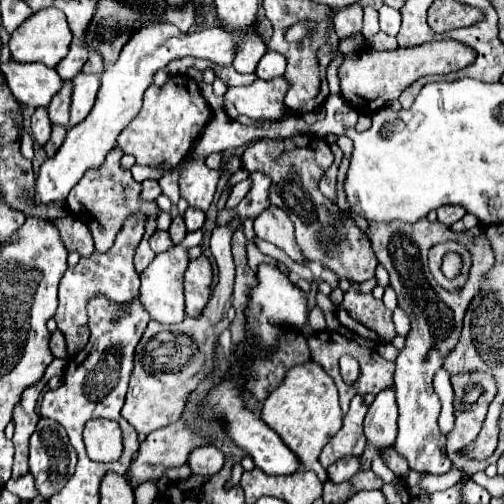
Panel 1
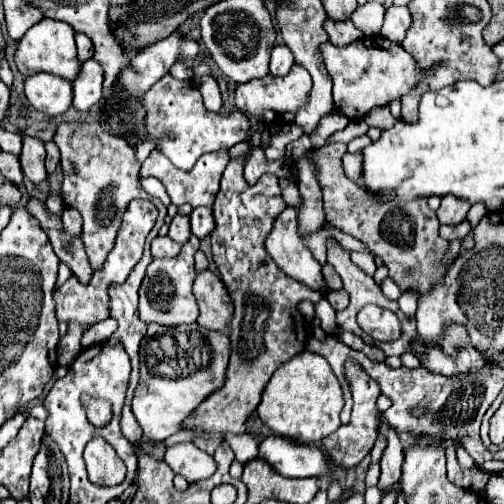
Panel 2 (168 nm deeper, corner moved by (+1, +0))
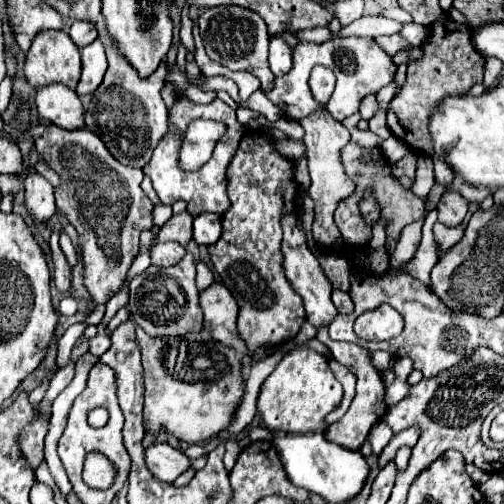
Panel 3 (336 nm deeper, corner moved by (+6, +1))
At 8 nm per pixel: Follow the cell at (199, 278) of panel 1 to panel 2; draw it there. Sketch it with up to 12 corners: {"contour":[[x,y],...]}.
{"contour":[[198,272],[194,296],[198,324],[224,330],[234,304],[222,280]]}

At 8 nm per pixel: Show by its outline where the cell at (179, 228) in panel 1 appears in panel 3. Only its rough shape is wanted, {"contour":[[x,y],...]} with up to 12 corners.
{"contour":[[173,215],[157,233],[159,241],[187,245],[193,217]]}

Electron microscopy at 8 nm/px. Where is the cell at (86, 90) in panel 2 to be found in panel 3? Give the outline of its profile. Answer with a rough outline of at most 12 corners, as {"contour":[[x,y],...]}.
{"contour":[[99,39],[81,49],[77,95],[91,95],[103,81],[107,59]]}

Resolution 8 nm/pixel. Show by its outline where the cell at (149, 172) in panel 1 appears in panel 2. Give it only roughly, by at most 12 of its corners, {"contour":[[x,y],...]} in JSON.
{"contour":[[158,150],[142,162],[174,206],[212,208],[228,150],[204,154],[190,172]]}

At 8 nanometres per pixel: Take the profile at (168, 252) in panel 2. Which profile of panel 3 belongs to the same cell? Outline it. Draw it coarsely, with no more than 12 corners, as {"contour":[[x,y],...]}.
{"contour":[[157,243],[151,263],[169,267],[181,261],[185,249],[179,243]]}

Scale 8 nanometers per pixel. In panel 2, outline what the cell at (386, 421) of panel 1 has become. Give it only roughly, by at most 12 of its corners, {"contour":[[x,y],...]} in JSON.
{"contour":[[380,416],[378,434],[388,438],[378,488],[390,492],[400,480],[404,446]]}

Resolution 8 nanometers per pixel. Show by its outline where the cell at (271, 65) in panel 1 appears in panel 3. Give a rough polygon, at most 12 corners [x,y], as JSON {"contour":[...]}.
{"contour":[[271,37],[269,67],[273,75],[291,69],[291,47]]}

